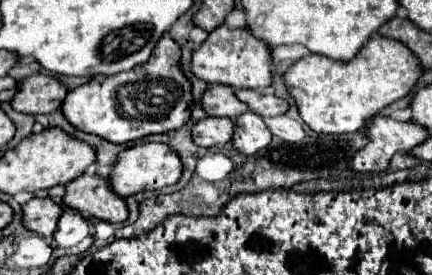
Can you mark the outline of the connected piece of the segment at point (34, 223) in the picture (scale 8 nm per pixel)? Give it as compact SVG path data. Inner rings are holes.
M32 198L24 204L24 226L42 236L52 236L64 208L52 198Z

